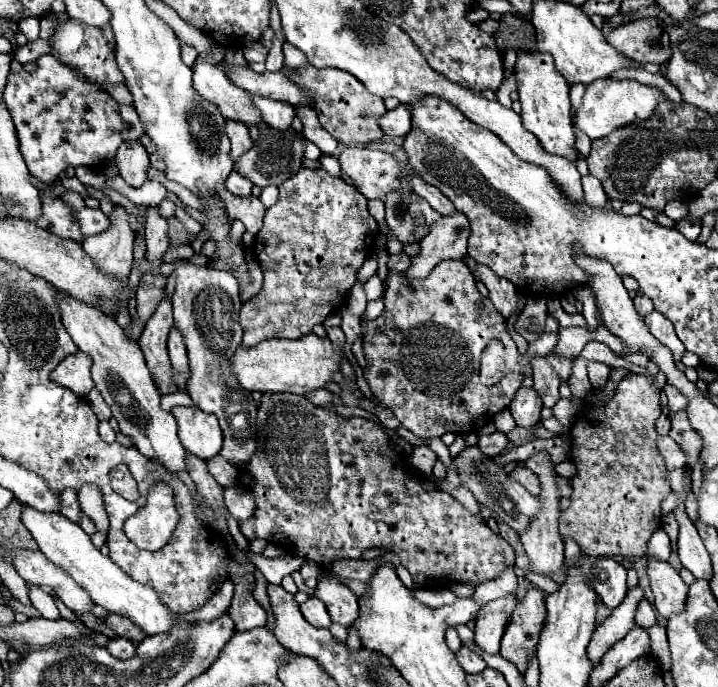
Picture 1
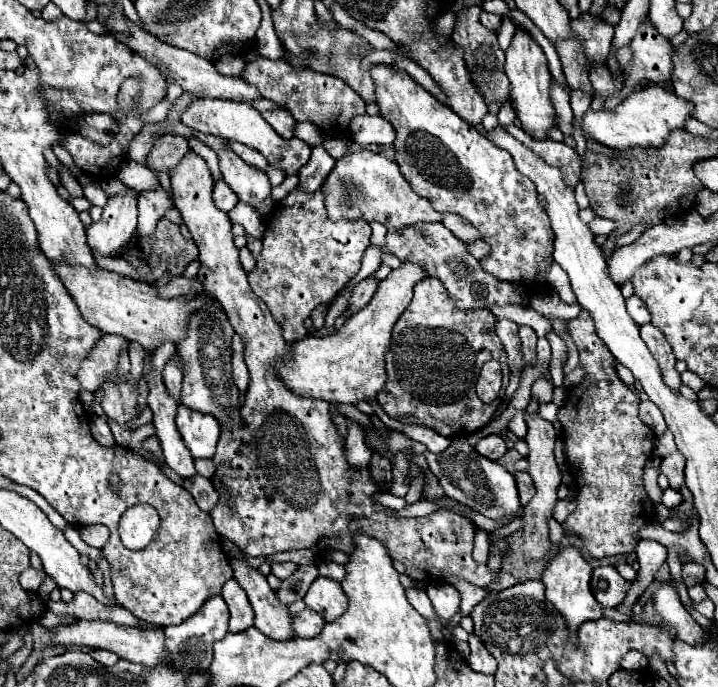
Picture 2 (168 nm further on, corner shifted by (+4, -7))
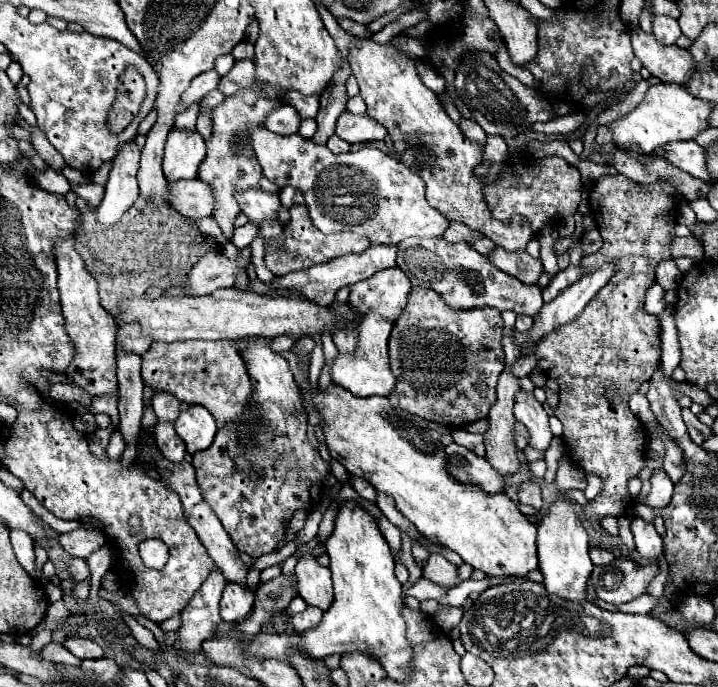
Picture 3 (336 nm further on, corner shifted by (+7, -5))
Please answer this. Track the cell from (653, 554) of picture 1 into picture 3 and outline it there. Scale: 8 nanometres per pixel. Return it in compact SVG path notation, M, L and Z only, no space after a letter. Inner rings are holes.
M635 517L631 521L631 531L635 537L635 547L637 547L641 557L657 559L659 555L663 555L663 541L659 533L655 531L653 523L647 523L645 519Z

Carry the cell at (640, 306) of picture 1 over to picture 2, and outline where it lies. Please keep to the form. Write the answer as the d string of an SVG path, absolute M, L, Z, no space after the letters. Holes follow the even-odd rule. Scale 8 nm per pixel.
M632 295L630 299L626 299L626 307L628 307L630 317L632 317L638 325L650 323L650 313L646 311L646 305L642 303L642 299L638 299L636 295Z

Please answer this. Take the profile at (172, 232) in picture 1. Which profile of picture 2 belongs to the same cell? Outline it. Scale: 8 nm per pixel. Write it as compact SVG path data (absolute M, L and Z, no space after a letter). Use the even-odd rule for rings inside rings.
M162 217L158 223L158 231L154 231L154 239L142 239L142 235L134 233L134 239L130 239L130 243L126 245L126 251L122 251L122 255L116 255L116 257L128 259L138 269L138 273L144 281L156 281L166 271L170 275L182 275L184 267L198 257L198 247L192 239L182 237L180 225Z

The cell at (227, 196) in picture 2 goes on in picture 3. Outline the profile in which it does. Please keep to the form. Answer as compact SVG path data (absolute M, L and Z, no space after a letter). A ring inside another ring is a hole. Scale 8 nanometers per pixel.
M199 179L173 181L169 183L169 203L171 207L189 219L203 219L213 213L213 193L211 187L203 185Z

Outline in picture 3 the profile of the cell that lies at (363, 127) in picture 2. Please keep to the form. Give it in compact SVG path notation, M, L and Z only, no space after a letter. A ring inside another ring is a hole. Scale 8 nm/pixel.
M343 111L337 119L335 135L345 139L347 143L369 143L377 139L385 139L387 129L373 121L369 115L353 115Z

